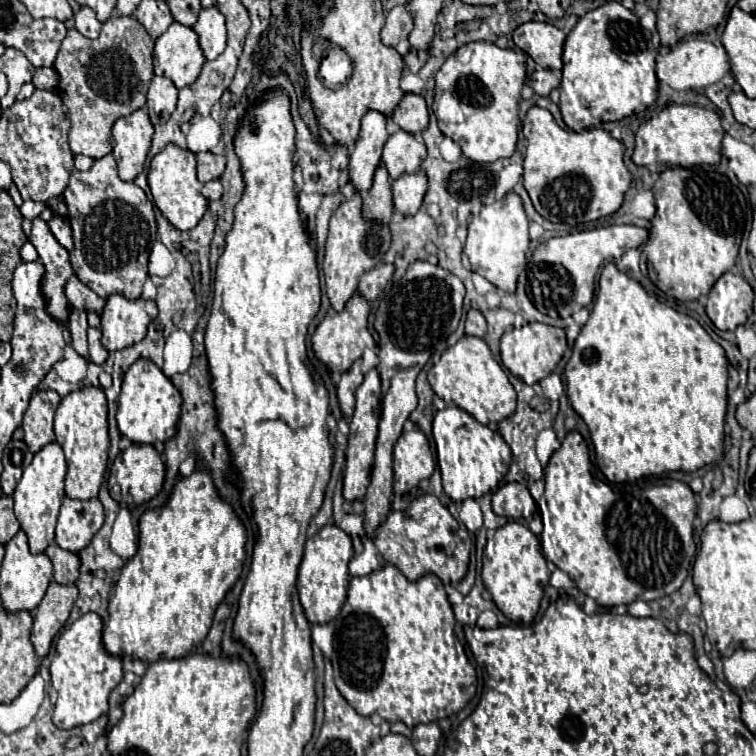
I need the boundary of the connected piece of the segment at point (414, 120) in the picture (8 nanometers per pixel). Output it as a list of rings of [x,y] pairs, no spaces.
[[[406,94],[402,98],[402,102],[398,104],[398,108],[392,114],[392,120],[408,134],[418,136],[426,130],[430,114],[426,108],[426,102],[422,96],[416,94]]]

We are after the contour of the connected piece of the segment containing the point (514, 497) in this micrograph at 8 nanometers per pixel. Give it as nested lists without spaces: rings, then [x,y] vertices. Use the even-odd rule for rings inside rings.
[[[507,483],[492,496],[492,508],[498,516],[506,518],[529,518],[537,512],[528,488],[521,483]]]

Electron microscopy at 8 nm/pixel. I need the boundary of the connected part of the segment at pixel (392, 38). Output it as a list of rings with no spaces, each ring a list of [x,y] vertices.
[[[396,6],[388,12],[386,24],[382,28],[382,44],[396,48],[400,40],[408,38],[412,30],[412,18],[404,6]]]

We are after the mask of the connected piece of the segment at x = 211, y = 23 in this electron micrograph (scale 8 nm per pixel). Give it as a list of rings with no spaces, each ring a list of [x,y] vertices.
[[[208,8],[200,12],[194,32],[198,34],[198,44],[206,60],[214,60],[224,52],[226,26],[224,26],[224,16],[216,8]]]

